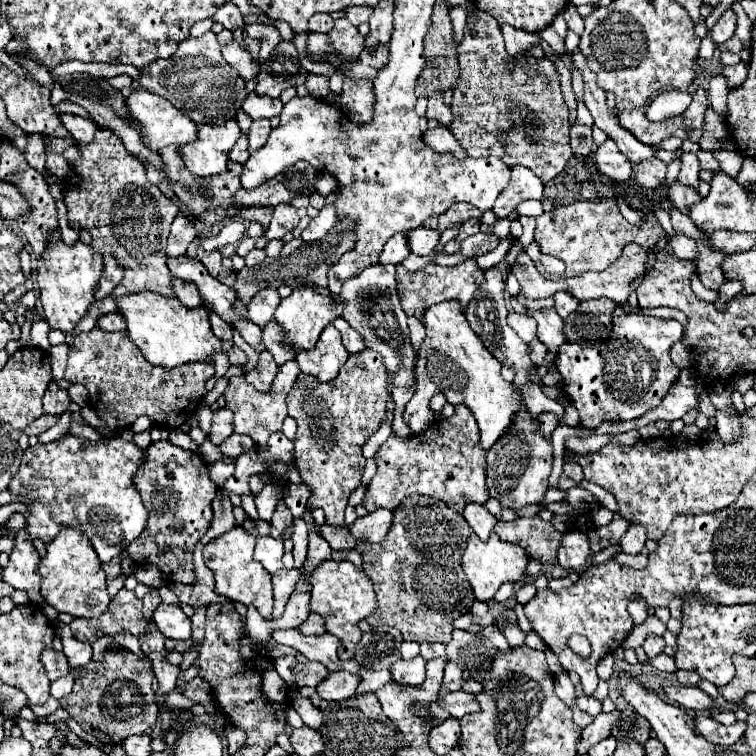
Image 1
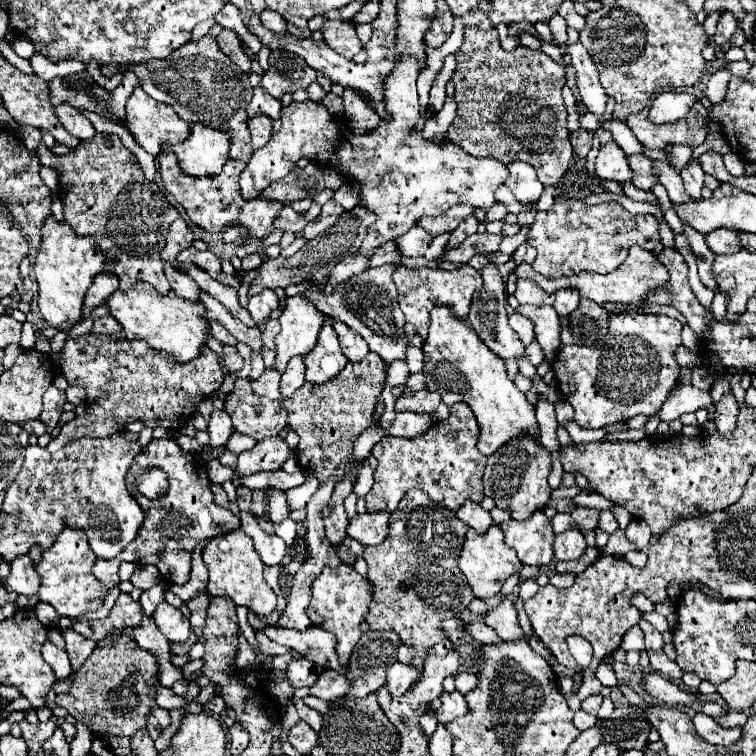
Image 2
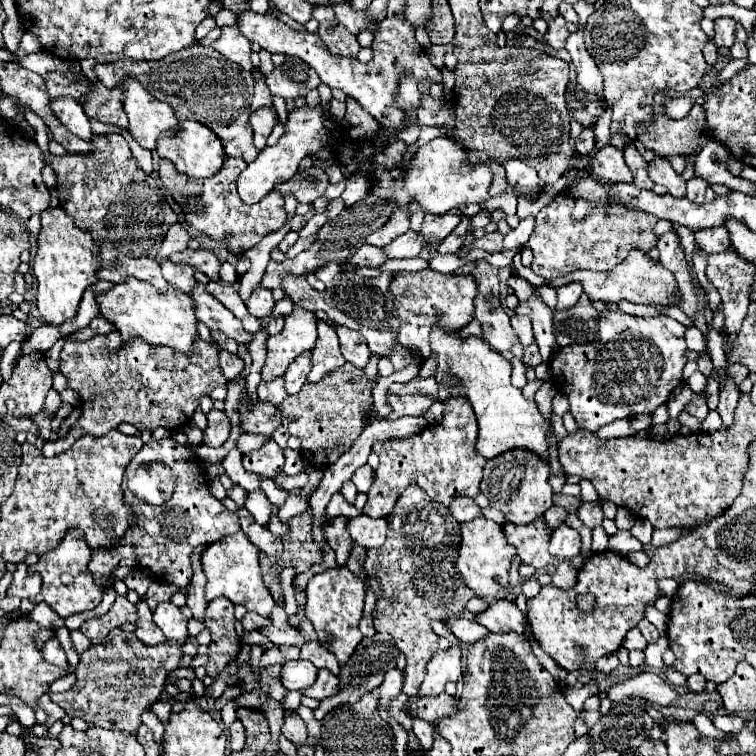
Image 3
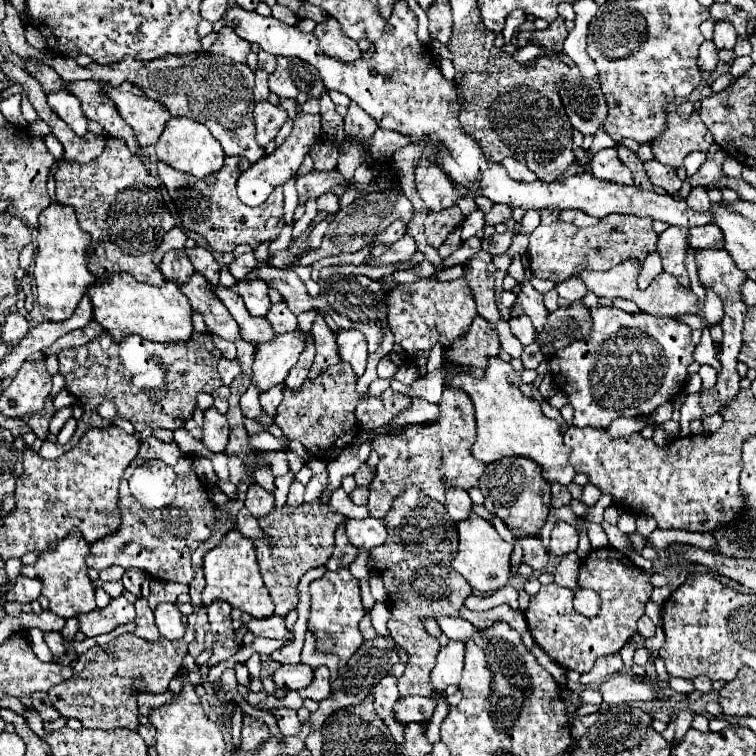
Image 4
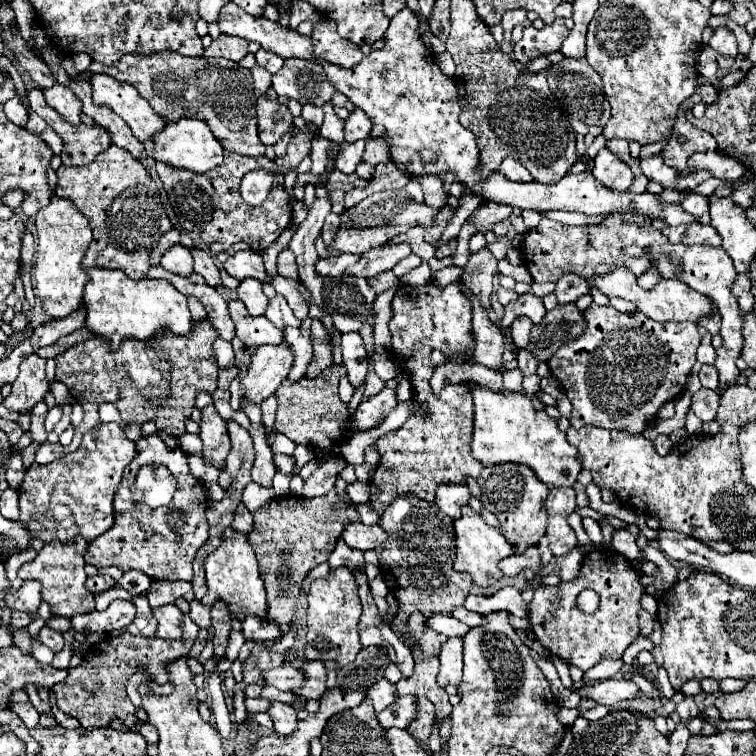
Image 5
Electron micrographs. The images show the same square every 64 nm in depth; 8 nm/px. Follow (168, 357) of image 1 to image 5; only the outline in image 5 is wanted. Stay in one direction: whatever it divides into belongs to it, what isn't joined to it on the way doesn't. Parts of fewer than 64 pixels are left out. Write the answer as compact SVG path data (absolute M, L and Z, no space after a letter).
M86 270L90 280L84 288L82 304L86 308L86 326L104 336L112 348L118 348L124 338L150 340L162 332L172 332L174 336L188 336L192 330L192 320L188 312L188 298L168 282L168 280L132 280L120 270Z

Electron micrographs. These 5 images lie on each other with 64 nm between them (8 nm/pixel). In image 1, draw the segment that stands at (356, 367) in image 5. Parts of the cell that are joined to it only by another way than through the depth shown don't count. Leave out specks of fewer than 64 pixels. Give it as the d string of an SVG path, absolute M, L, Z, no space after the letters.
M336 318L332 324L340 330L340 334L342 334L342 342L344 342L344 346L346 346L348 352L360 352L360 350L364 348L364 340L362 340L362 336L360 336L352 326L348 326L346 320Z

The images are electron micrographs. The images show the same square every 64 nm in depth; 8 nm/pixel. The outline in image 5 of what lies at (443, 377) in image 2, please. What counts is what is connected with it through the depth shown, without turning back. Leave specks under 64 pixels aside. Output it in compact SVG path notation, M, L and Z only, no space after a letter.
M474 384L474 438L472 454L484 466L500 462L520 462L530 466L536 476L550 488L572 486L582 470L576 460L576 448L566 442L566 436L558 430L558 422L544 410L536 410L532 398L520 392L496 392L486 386Z

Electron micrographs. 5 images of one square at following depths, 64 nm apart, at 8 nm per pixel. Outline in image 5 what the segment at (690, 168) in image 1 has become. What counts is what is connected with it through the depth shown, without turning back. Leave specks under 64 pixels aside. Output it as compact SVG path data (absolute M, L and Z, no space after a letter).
M692 192L684 202L682 202L682 208L686 212L690 212L692 216L700 216L700 222L702 224L708 224L710 222L710 216L708 216L708 196L702 196L698 192Z

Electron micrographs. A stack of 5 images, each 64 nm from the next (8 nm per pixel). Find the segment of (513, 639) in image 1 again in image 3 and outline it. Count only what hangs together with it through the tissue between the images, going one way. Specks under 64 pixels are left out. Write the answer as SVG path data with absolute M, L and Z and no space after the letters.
M498 600L488 610L478 614L476 622L484 624L490 632L496 632L496 634L508 634L508 632L522 634L524 632L524 624L522 624L524 616L518 610L518 606L510 600Z

